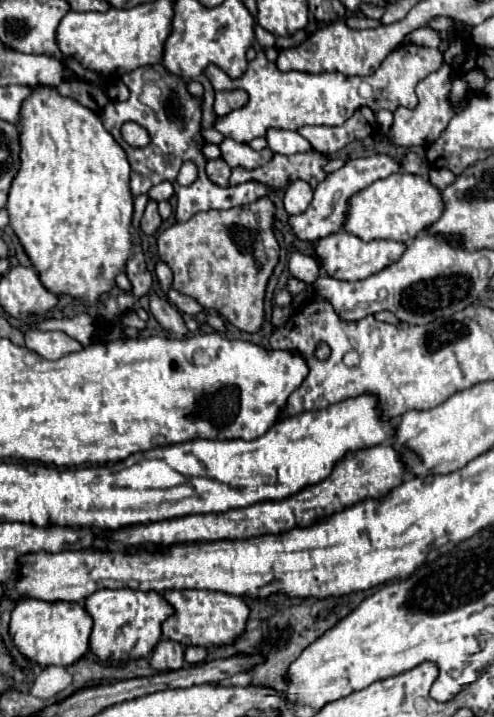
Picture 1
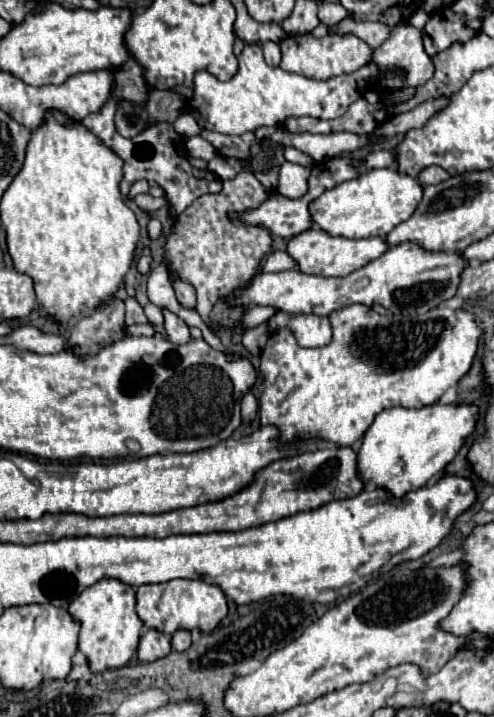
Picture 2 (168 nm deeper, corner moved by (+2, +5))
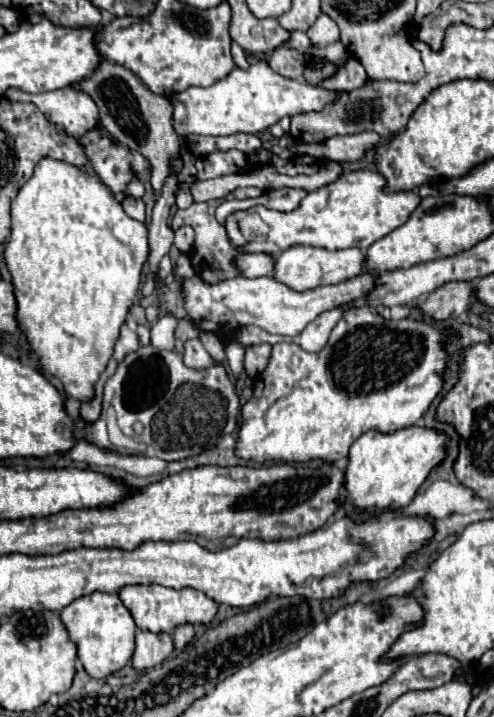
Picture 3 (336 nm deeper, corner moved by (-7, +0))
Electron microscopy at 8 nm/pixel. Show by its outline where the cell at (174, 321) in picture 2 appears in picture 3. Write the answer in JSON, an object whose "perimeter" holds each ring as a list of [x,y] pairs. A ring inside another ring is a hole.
{"perimeter":[[[192,339],[186,341],[184,345],[184,365],[190,369],[210,369],[216,361],[208,355],[208,351],[204,349],[204,345],[200,343],[200,339]]]}

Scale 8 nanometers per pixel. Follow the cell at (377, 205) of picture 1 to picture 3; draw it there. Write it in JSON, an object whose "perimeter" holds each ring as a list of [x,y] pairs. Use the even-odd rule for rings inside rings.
{"perimeter":[[[358,169],[358,171],[342,173],[334,183],[310,191],[294,211],[282,213],[282,211],[266,209],[262,205],[256,207],[260,217],[266,217],[265,221],[270,225],[268,241],[260,243],[256,249],[246,249],[244,245],[247,241],[238,227],[241,211],[227,217],[225,229],[234,246],[242,246],[238,247],[240,251],[250,251],[250,253],[278,255],[280,251],[286,251],[292,245],[312,245],[328,251],[346,249],[346,247],[368,249],[376,239],[382,239],[396,227],[404,225],[410,213],[418,207],[418,203],[420,203],[420,195],[416,191],[384,193],[384,177],[380,173],[376,173],[374,169]]]}

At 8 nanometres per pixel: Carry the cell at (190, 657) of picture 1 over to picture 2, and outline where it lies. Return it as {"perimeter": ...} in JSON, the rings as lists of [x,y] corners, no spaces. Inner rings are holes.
{"perimeter":[[[185,630],[175,632],[173,638],[171,638],[171,646],[173,646],[173,650],[177,650],[177,652],[189,650],[189,648],[191,648],[191,634],[185,632]]]}

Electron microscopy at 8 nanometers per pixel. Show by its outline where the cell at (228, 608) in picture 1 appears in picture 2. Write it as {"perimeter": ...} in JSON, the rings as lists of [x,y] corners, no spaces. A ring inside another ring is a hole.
{"perimeter":[[[171,580],[163,584],[145,584],[137,588],[137,614],[143,618],[147,628],[155,628],[167,636],[177,630],[201,630],[205,634],[213,632],[221,620],[227,616],[227,596],[217,584],[203,580]]]}

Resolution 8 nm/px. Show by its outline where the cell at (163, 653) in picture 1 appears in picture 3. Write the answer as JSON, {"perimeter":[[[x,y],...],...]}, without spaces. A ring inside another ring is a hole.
{"perimeter":[[[136,633],[136,649],[130,659],[134,669],[148,669],[162,663],[174,651],[174,643],[170,633]]]}

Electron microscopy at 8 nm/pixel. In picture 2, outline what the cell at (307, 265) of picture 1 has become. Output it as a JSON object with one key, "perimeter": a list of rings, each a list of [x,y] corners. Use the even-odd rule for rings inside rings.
{"perimeter":[[[275,250],[275,252],[271,252],[267,256],[267,262],[263,266],[263,272],[281,272],[281,270],[291,270],[295,266],[297,266],[297,262],[287,252]]]}

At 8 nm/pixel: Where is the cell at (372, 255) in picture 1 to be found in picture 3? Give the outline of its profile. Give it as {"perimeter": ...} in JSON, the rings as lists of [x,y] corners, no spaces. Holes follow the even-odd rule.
{"perimeter":[[[296,245],[274,257],[274,275],[272,277],[294,291],[308,291],[308,289],[314,289],[320,285],[342,283],[346,279],[360,275],[362,271],[364,271],[364,251],[360,251],[360,249],[326,251],[320,247]]]}

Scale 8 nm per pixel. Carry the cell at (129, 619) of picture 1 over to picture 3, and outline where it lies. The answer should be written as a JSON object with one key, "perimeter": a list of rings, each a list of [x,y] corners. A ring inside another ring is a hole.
{"perimeter":[[[92,593],[72,601],[60,611],[60,619],[68,629],[70,639],[76,643],[78,659],[82,661],[86,673],[94,679],[104,679],[114,671],[130,663],[134,651],[134,633],[136,623],[130,611],[122,605],[118,593]]]}

